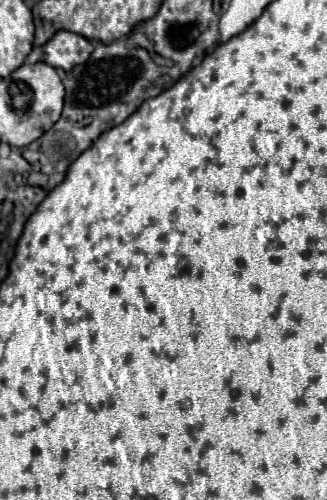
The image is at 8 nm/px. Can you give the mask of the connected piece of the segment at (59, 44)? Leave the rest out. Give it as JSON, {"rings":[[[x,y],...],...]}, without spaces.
{"rings":[[[58,31],[48,43],[34,47],[26,63],[44,61],[56,69],[70,71],[76,65],[88,61],[92,51],[94,51],[94,45],[88,39],[70,31]]]}

